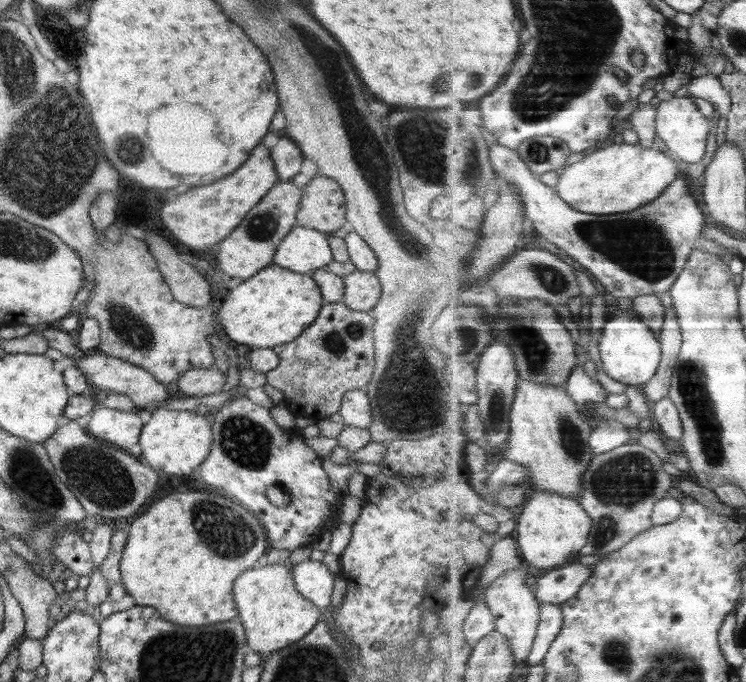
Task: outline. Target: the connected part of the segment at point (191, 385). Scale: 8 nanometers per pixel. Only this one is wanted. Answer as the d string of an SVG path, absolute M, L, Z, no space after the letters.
M212 365L207 369L187 370L176 382L176 386L186 397L204 397L221 391L226 380L226 374Z

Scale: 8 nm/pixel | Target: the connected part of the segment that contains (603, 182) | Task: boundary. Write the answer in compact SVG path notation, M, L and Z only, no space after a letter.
M617 140L603 149L592 150L594 154L564 169L556 190L566 202L582 212L590 214L616 214L632 212L636 208L657 200L680 175L680 165L673 153L642 144L628 144Z

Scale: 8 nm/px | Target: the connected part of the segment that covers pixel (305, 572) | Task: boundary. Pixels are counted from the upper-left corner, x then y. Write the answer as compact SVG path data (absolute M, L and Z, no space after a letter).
M307 559L298 564L291 563L296 590L310 602L327 611L334 586L334 575L322 561Z

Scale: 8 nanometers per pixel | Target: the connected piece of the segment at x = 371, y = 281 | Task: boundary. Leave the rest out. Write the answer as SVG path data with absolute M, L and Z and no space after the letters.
M356 269L343 277L345 293L342 302L350 310L369 312L378 302L381 293L379 278L370 271Z

